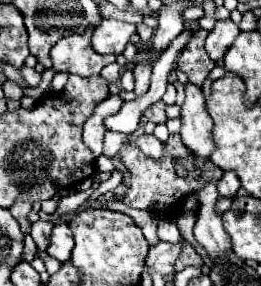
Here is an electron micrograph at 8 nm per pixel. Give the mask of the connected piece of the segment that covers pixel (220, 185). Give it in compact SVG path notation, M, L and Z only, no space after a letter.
M223 172L223 176L221 176L221 180L217 182L217 190L219 190L219 194L221 196L235 196L235 192L239 190L239 178L237 178L237 174L235 172Z

